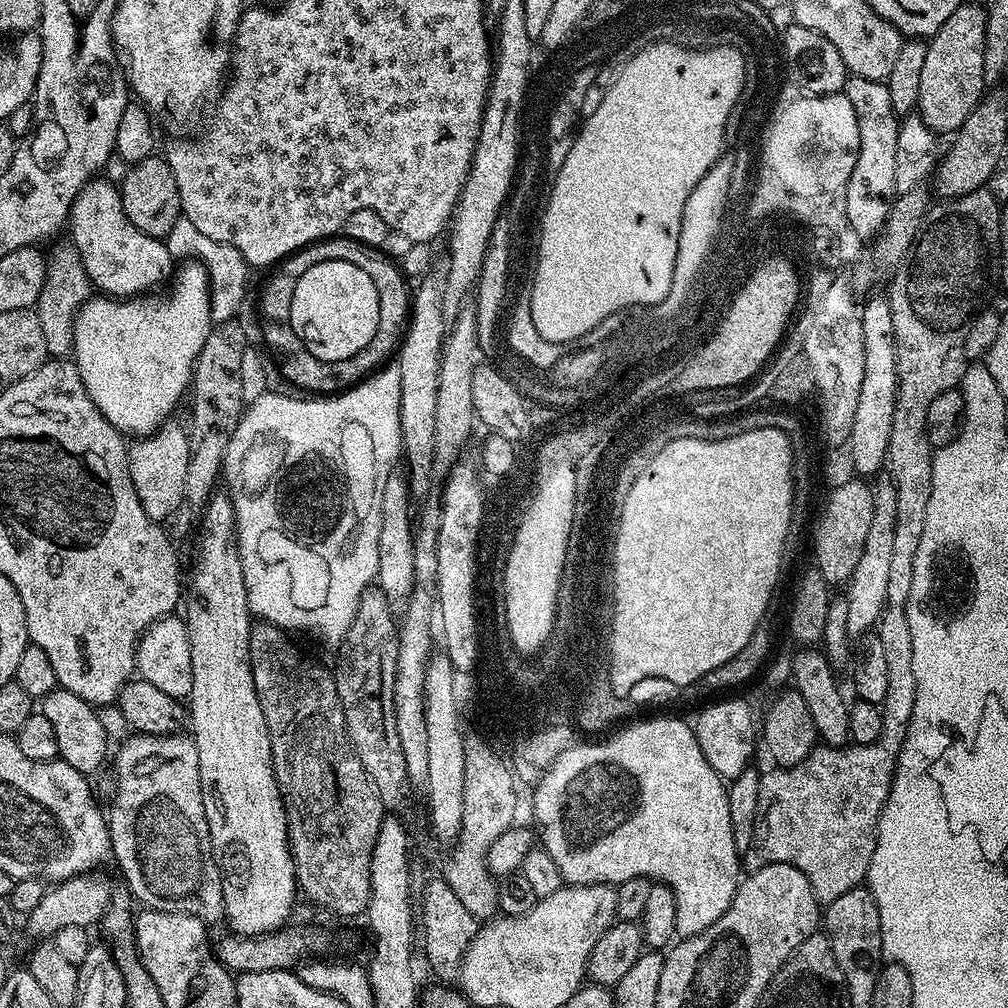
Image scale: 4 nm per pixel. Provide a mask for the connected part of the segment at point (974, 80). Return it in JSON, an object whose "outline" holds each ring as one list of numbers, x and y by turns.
{"outline":[[962,2,946,22,927,41,926,63,922,65,922,82,918,86,918,115,933,132,955,134,980,105,986,92,984,82,984,43,986,42,985,5]]}

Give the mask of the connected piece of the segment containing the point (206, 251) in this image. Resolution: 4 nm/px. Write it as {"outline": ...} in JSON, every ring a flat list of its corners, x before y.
{"outline":[[181,215,178,222,174,222,174,230,166,237,168,253,176,262,198,262,208,275,208,297,210,298,210,314,213,325,219,326,235,321,236,311,244,304,248,296,248,263,234,246,226,242,214,242,214,238,206,238,201,234,194,222,190,222]]}

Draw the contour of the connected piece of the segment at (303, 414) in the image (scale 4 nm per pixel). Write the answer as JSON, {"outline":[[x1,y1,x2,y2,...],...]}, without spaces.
{"outline":[[381,367,371,375,343,392,324,394,319,398,301,398,296,396,279,396,275,390,269,390,245,407,234,438,226,446,224,455,223,479,228,479,232,505,236,511,236,540,240,543,242,574,246,582,248,610,253,617,277,628,293,630,305,628,308,632,320,632,326,643,339,645,346,638,354,618,358,614,358,604,367,588,373,587,378,574,378,533,382,531,382,490,394,474,392,468,402,456,400,446,400,370,399,367]]}

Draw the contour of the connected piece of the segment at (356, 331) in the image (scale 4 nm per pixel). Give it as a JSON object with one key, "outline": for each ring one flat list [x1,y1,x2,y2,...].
{"outline":[[331,260,318,262,318,266,310,266,310,270,306,270,302,278,298,278,298,286,294,286,294,298,290,302,287,323,294,330,294,334,302,338,306,350,310,350,314,358,322,362,342,362,358,354,358,350,362,350,362,346,366,346,370,338,374,338,379,317,378,290,374,290,374,281,371,280,370,274,366,274,366,270,358,270,358,266,350,262]]}

